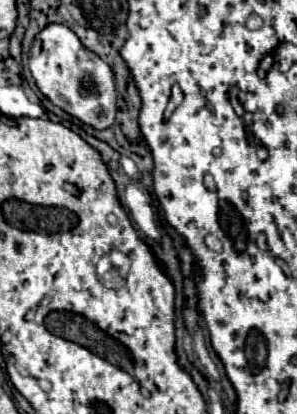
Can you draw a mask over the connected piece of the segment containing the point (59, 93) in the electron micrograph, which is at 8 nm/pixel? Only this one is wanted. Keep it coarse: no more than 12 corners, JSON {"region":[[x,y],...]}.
{"region":[[64,24],[32,42],[38,90],[80,122],[116,116],[114,74]]}

